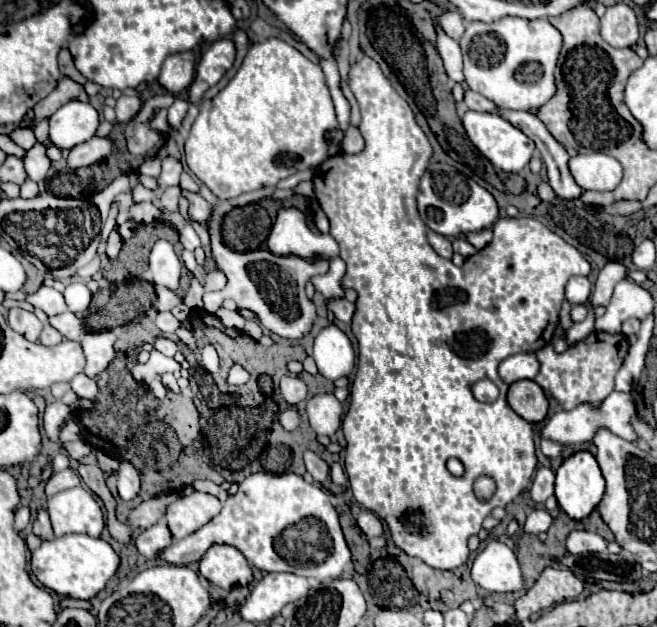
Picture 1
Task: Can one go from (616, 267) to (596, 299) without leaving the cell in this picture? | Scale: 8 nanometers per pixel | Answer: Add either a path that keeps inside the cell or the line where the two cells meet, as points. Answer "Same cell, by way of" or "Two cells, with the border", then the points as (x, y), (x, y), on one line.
Same cell, by way of (606, 283)

